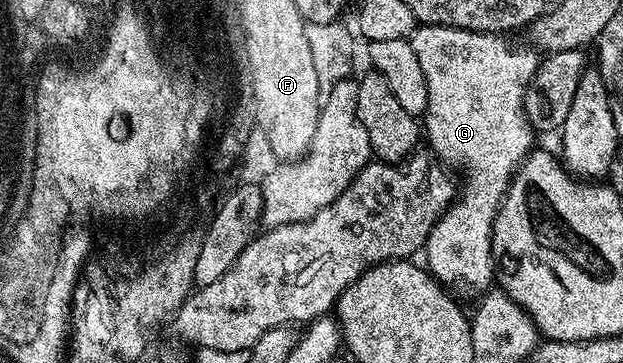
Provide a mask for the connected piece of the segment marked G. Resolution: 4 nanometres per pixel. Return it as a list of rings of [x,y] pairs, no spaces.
[[[443,24],[416,27],[409,39],[429,86],[429,102],[425,113],[426,139],[427,136],[431,139],[428,140],[429,146],[444,165],[463,171],[457,199],[435,221],[434,230],[427,240],[425,264],[431,275],[444,286],[464,284],[467,288],[487,290],[497,276],[495,251],[491,245],[495,219],[503,204],[503,197],[507,195],[511,177],[533,148],[533,129],[531,121],[527,119],[525,101],[531,80],[539,71],[541,56],[527,48],[514,48],[507,41],[510,39],[503,34],[470,32],[464,28],[446,28]]]

